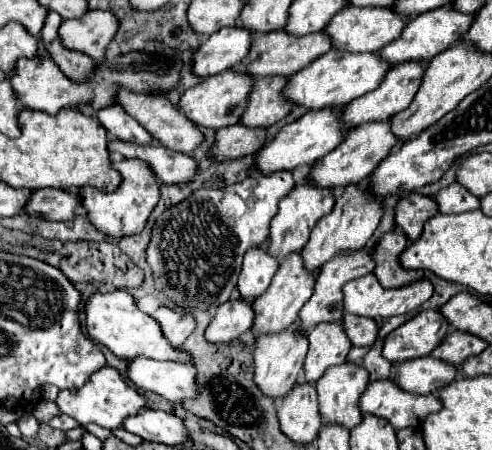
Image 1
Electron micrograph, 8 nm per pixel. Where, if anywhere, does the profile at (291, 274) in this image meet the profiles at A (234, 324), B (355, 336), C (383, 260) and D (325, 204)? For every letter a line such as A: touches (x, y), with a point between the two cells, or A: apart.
A: touches (254, 314)
B: apart
C: apart
D: touches (289, 253)

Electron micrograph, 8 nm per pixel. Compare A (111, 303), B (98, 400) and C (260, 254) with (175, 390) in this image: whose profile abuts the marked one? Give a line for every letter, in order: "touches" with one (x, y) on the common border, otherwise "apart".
A: touches (160, 359)
B: touches (136, 388)
C: apart

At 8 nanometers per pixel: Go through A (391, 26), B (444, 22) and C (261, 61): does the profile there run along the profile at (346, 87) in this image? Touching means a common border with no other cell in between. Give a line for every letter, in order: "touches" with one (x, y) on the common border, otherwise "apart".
A: touches (353, 52)
B: touches (385, 59)
C: touches (310, 62)

